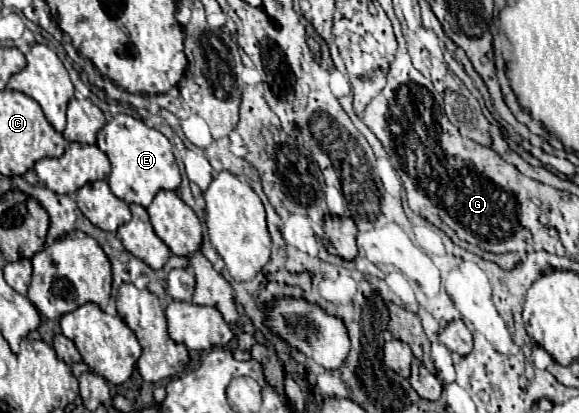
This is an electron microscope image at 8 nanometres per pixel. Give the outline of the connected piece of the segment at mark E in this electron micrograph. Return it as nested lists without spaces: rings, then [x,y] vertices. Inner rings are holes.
[[[126,114],[114,116],[112,122],[108,122],[98,132],[96,146],[108,156],[112,164],[112,172],[108,176],[110,190],[126,204],[140,204],[148,208],[160,190],[180,190],[180,172],[168,138],[162,132],[148,128],[142,120]]]

